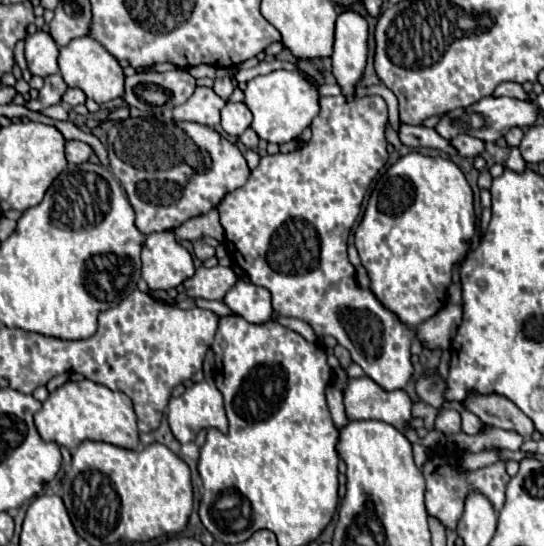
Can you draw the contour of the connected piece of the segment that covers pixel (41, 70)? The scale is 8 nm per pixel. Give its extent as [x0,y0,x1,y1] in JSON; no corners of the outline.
[26,30,58,76]

